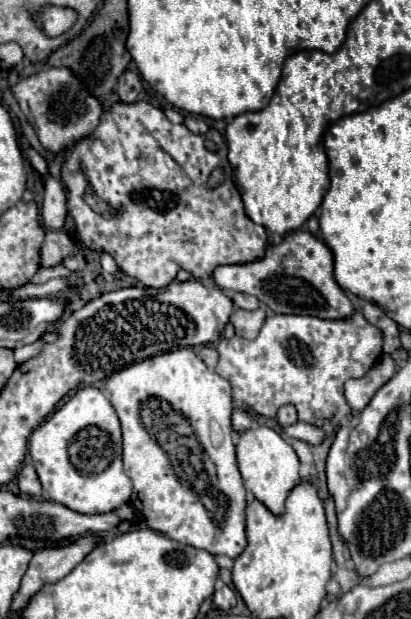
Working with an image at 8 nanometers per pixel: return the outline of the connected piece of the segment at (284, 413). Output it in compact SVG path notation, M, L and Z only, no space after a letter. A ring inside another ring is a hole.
M283 405L279 411L277 411L277 421L281 425L293 425L297 421L297 411L293 405Z

